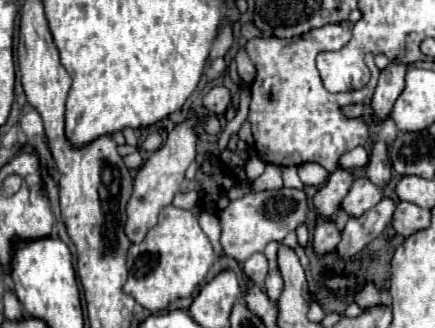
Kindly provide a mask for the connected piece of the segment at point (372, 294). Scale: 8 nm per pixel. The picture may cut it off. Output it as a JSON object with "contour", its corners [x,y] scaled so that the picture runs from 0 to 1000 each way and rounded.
{"contour":[[[839,863],[830,881],[821,881],[811,893],[811,912],[816,924],[830,936],[830,942],[844,942],[844,936],[862,936],[862,930],[876,930],[871,918],[871,887],[857,863]]]}

